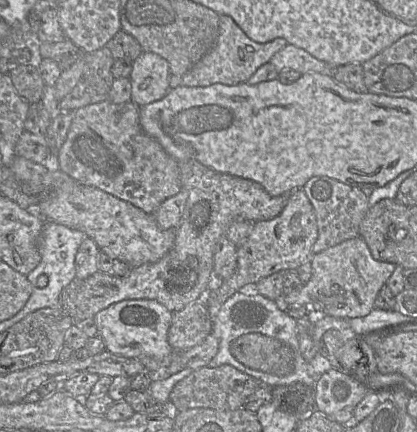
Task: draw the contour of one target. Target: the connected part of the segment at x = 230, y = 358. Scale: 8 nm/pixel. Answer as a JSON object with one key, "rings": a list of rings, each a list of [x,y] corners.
{"rings":[[[236,292],[212,318],[212,333],[219,339],[219,348],[209,367],[231,365],[269,387],[296,382],[314,386],[313,367],[299,350],[298,320],[282,311],[275,301]]]}

